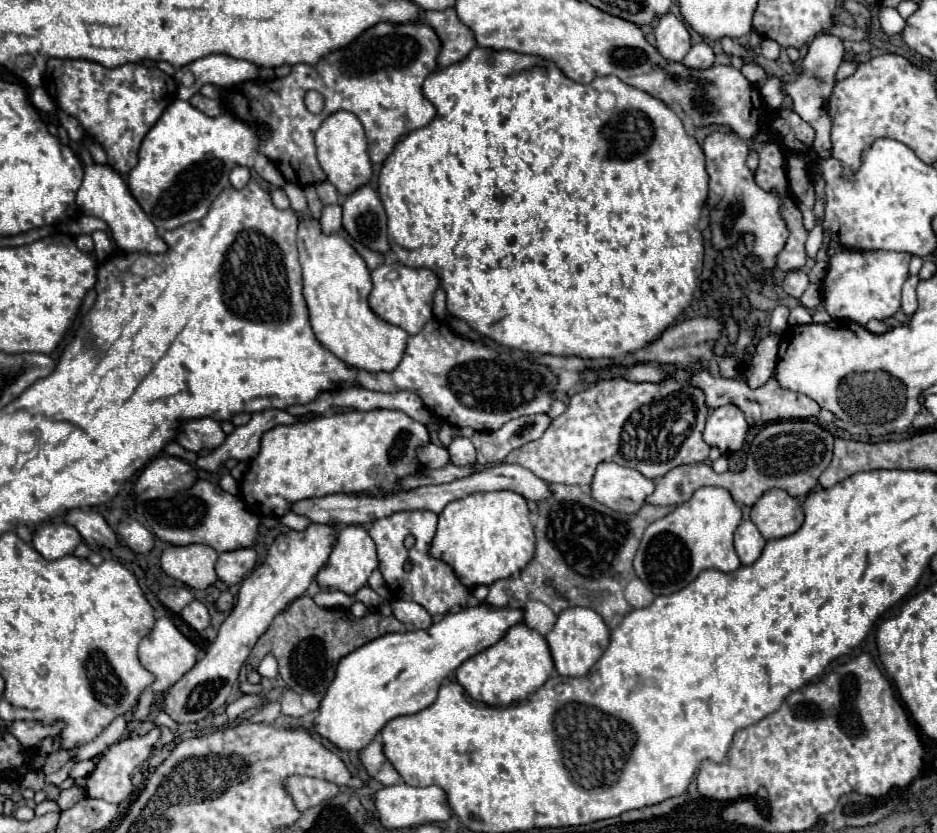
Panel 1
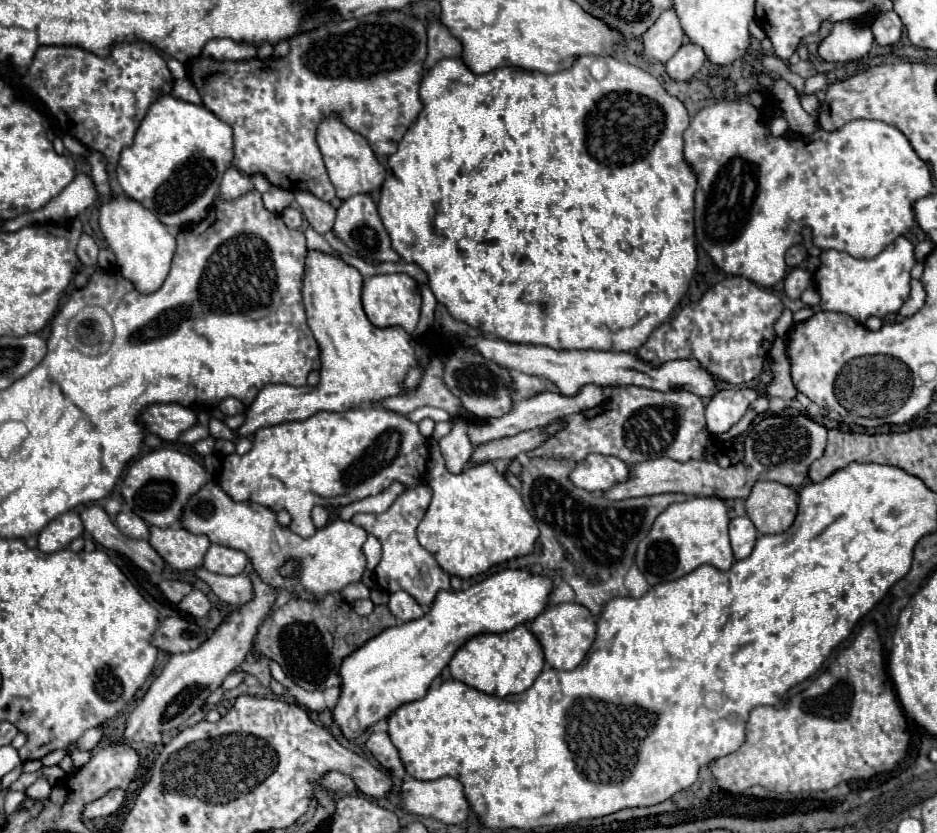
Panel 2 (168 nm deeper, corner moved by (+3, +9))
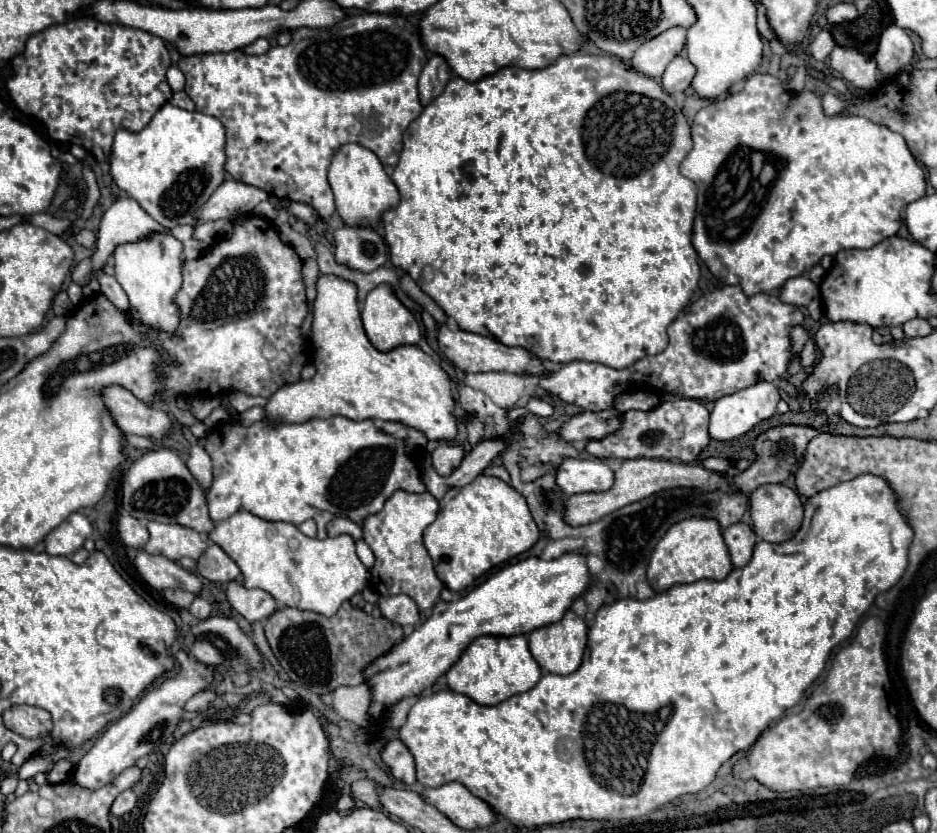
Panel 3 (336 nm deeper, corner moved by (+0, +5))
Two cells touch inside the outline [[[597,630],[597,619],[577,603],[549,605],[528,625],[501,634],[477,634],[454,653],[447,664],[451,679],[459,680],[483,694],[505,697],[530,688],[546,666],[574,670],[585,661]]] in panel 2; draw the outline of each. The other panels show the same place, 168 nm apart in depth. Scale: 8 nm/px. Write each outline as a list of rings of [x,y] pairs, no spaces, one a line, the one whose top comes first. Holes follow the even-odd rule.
[[[561,603],[549,605],[534,621],[528,624],[532,635],[538,639],[546,666],[556,670],[574,670],[585,661],[586,655],[591,650],[597,630],[597,619],[592,613],[577,603]]]
[[[519,625],[501,634],[477,634],[454,653],[447,664],[451,679],[459,680],[483,694],[505,697],[530,688],[546,668],[544,652],[528,625]]]

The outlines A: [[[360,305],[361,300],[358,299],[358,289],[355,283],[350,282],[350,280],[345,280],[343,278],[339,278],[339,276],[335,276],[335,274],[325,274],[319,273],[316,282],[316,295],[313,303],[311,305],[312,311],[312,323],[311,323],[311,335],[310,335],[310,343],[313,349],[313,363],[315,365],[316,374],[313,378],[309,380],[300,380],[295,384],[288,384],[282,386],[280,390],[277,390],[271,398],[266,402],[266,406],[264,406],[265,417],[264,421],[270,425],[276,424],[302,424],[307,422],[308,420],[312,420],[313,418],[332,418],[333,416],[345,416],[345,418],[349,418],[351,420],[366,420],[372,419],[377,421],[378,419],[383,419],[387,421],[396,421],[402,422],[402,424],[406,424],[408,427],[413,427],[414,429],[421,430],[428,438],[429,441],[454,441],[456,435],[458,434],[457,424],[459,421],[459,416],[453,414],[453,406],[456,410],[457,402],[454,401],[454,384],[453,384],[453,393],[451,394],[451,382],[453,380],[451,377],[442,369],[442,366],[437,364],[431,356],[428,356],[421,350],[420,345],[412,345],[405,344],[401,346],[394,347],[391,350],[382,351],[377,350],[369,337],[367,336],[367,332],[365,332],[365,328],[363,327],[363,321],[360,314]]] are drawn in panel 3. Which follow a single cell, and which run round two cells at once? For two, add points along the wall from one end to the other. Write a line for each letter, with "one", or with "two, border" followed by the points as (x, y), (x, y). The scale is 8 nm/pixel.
A: one

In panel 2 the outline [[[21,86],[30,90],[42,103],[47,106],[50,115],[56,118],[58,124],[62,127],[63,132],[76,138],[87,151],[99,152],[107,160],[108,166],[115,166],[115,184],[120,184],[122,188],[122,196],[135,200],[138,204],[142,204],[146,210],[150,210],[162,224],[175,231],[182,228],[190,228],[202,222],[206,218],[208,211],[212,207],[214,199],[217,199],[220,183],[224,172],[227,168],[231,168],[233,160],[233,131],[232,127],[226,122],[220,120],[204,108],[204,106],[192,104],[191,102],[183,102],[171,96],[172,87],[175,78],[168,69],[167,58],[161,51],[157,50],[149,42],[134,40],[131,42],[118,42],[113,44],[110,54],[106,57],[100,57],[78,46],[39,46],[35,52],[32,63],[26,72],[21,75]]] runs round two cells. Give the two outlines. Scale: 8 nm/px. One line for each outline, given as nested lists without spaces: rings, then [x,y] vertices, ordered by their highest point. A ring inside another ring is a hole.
[[[138,40],[113,44],[106,57],[97,56],[78,46],[39,46],[26,75],[21,77],[22,88],[30,90],[47,106],[63,132],[80,141],[88,152],[102,154],[108,166],[117,165],[120,151],[133,142],[148,107],[161,95],[171,95],[175,81],[168,69],[166,56],[149,42]]]
[[[161,95],[148,107],[133,142],[120,151],[115,184],[120,184],[122,196],[142,204],[170,230],[190,228],[206,218],[232,160],[229,124],[204,106]]]

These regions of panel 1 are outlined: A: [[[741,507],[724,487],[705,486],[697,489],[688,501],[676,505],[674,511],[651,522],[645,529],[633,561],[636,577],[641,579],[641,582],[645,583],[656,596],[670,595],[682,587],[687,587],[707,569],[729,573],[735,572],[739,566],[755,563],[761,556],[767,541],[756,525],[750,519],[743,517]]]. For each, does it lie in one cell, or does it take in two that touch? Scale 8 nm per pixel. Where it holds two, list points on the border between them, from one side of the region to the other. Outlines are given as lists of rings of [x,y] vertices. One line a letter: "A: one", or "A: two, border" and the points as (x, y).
A: two, border (744, 518), (738, 524), (733, 534), (733, 547), (741, 565)

